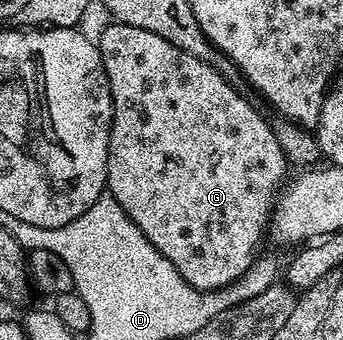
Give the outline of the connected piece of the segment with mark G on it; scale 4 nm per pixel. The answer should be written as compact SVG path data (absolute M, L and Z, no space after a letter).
M109 21L109 24L101 31L101 36L96 36L95 42L103 69L107 73L109 92L113 102L113 124L109 134L109 152L107 153L107 181L105 182L108 194L117 198L117 207L143 229L143 237L179 269L183 281L187 281L195 289L200 291L218 291L234 281L243 273L247 273L248 267L253 263L262 250L261 238L264 240L269 226L269 217L273 213L275 196L280 192L286 182L285 167L287 160L283 149L279 145L279 137L274 126L268 123L243 96L239 95L230 80L225 79L207 61L199 57L191 57L191 53L183 53L171 41L163 41L151 29L135 29L135 25Z

